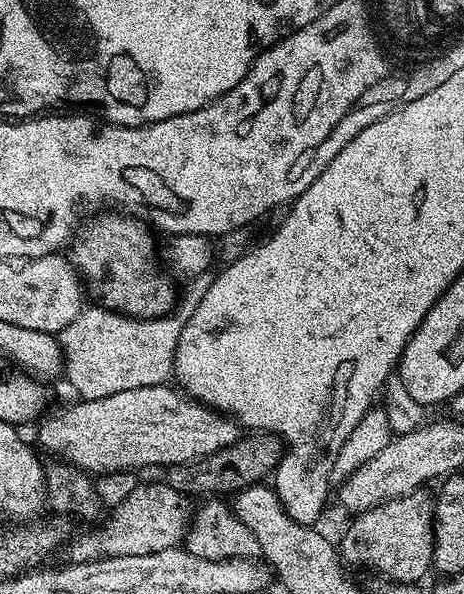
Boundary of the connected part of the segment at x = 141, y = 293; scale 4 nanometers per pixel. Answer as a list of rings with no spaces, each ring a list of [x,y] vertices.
[[[107,212],[87,218],[68,247],[69,261],[78,272],[89,298],[91,295],[97,306],[131,315],[133,319],[159,319],[171,314],[180,295],[174,292],[175,280],[169,274],[158,272],[158,263],[154,260],[155,232],[135,216]]]

